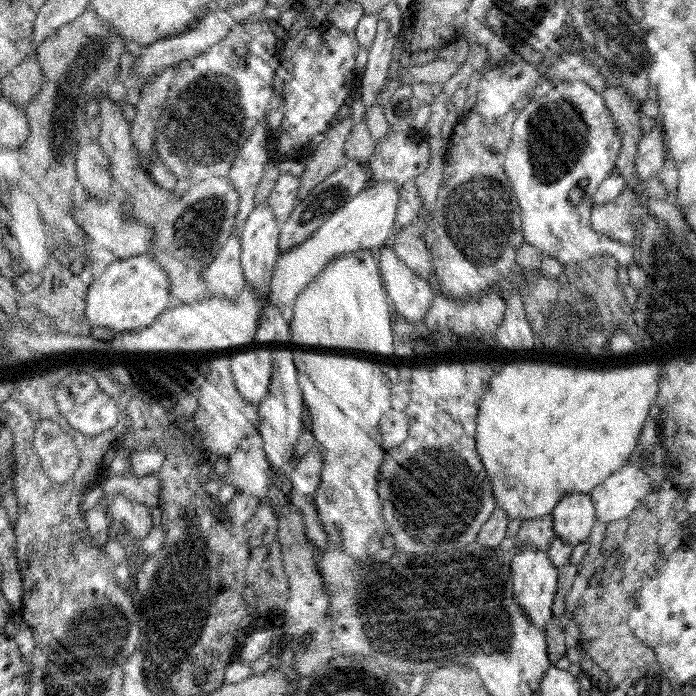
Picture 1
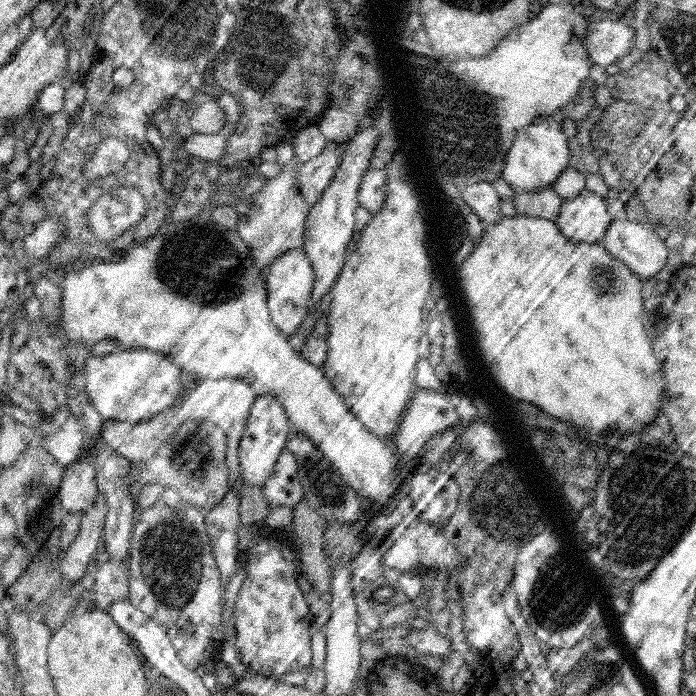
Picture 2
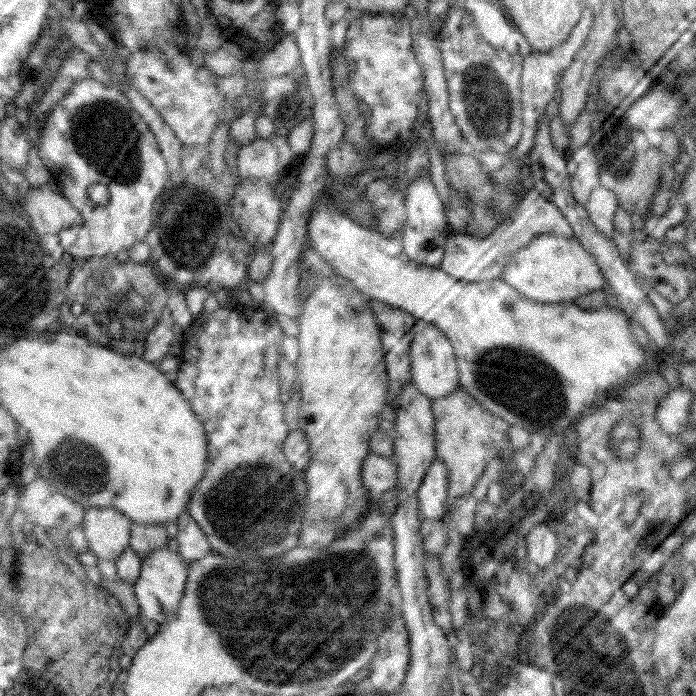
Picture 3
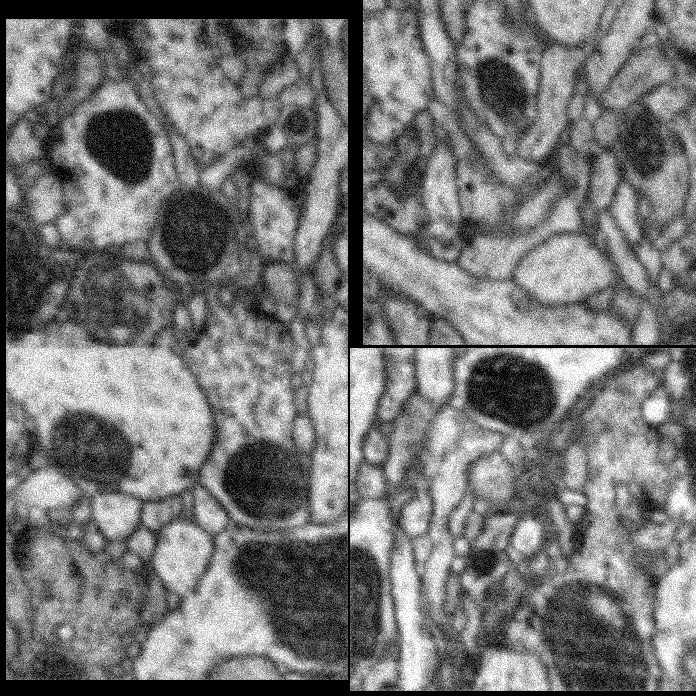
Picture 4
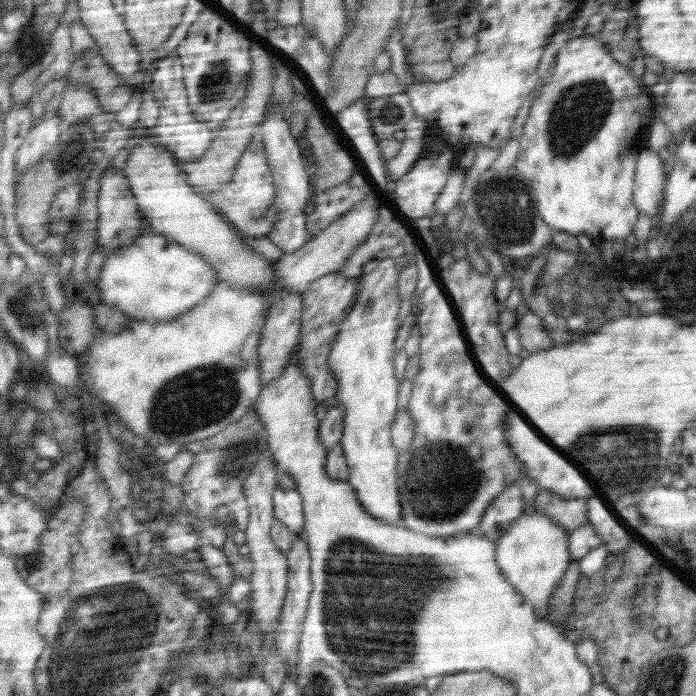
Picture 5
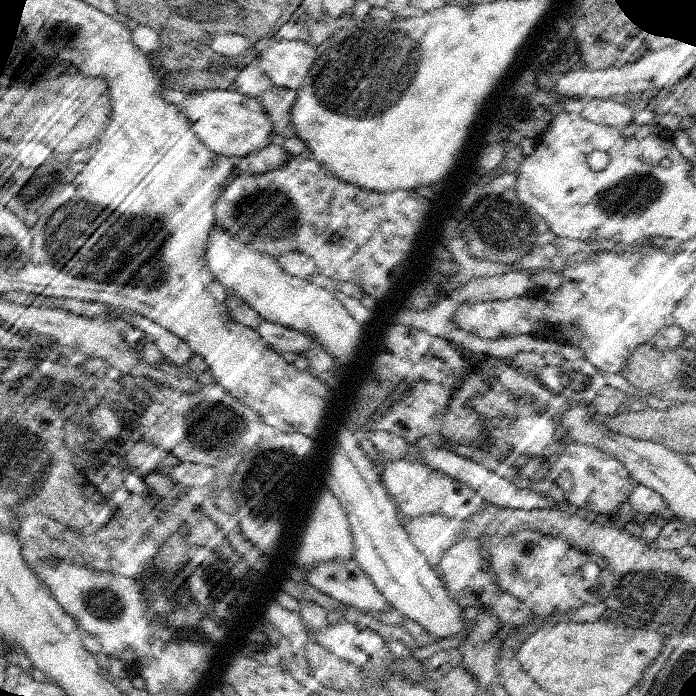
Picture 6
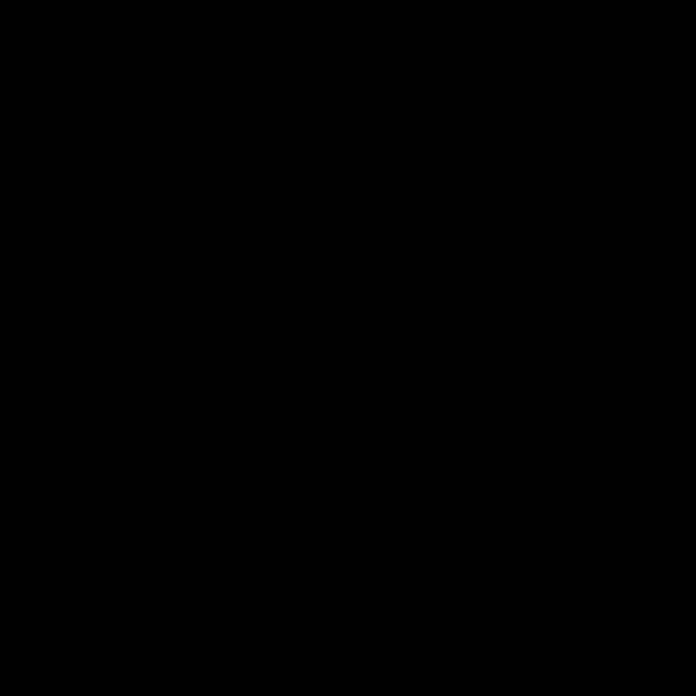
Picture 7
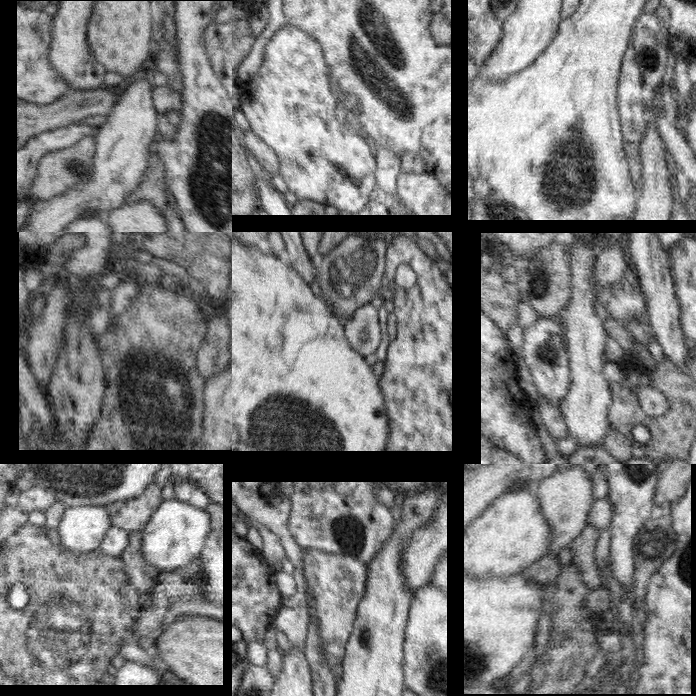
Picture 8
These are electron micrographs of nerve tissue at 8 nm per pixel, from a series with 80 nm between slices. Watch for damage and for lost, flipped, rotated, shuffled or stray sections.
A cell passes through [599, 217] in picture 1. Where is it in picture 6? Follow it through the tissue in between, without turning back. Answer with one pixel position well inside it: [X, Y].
[612, 113]

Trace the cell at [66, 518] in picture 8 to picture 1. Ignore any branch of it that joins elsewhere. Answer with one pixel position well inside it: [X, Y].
[573, 518]

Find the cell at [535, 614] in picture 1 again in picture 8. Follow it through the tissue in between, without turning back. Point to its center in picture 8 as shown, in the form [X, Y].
[174, 536]

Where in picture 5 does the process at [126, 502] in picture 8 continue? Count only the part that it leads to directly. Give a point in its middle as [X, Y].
[567, 514]

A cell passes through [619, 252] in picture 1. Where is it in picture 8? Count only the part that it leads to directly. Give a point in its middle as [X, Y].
[291, 114]

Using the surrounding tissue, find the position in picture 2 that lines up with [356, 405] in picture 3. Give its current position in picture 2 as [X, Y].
[377, 269]

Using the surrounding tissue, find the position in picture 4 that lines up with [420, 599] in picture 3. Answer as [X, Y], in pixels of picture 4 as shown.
[410, 602]

